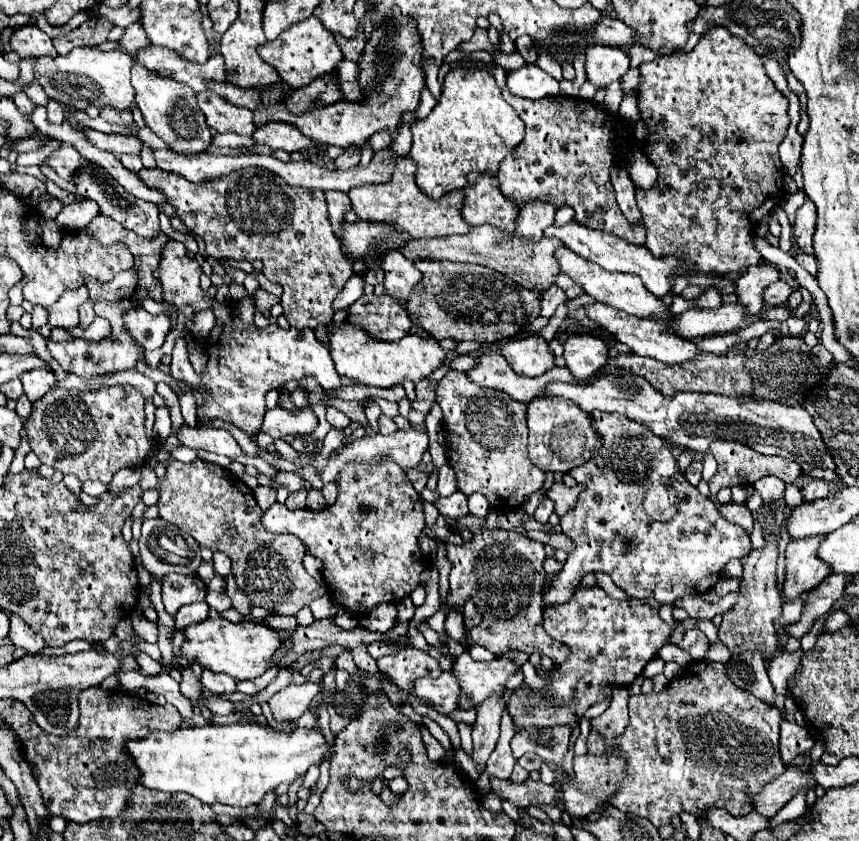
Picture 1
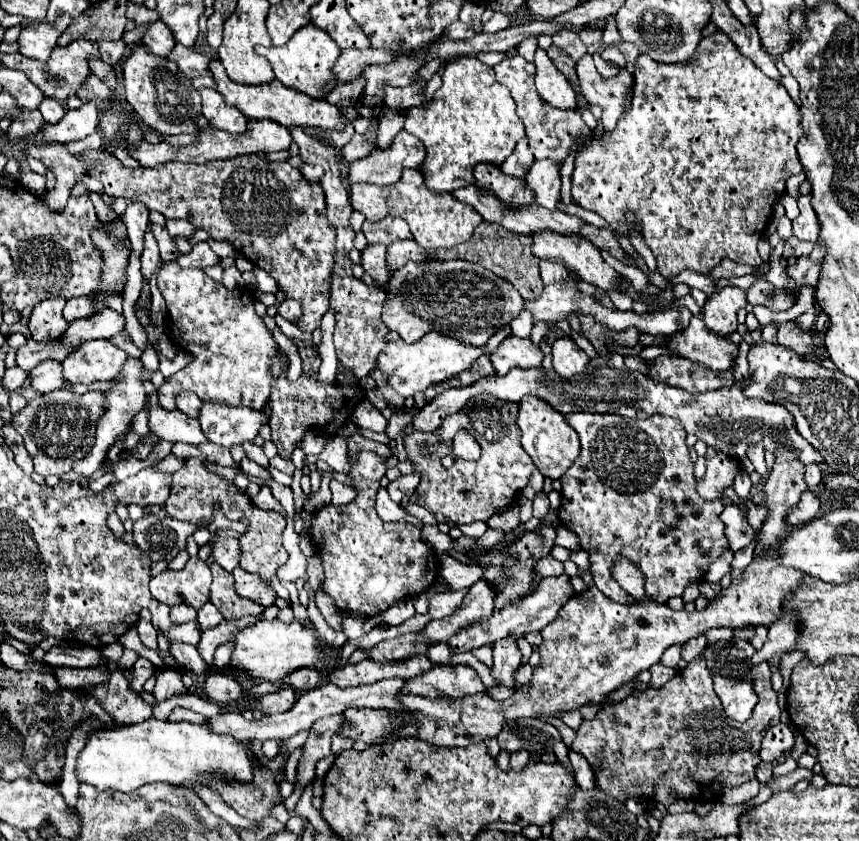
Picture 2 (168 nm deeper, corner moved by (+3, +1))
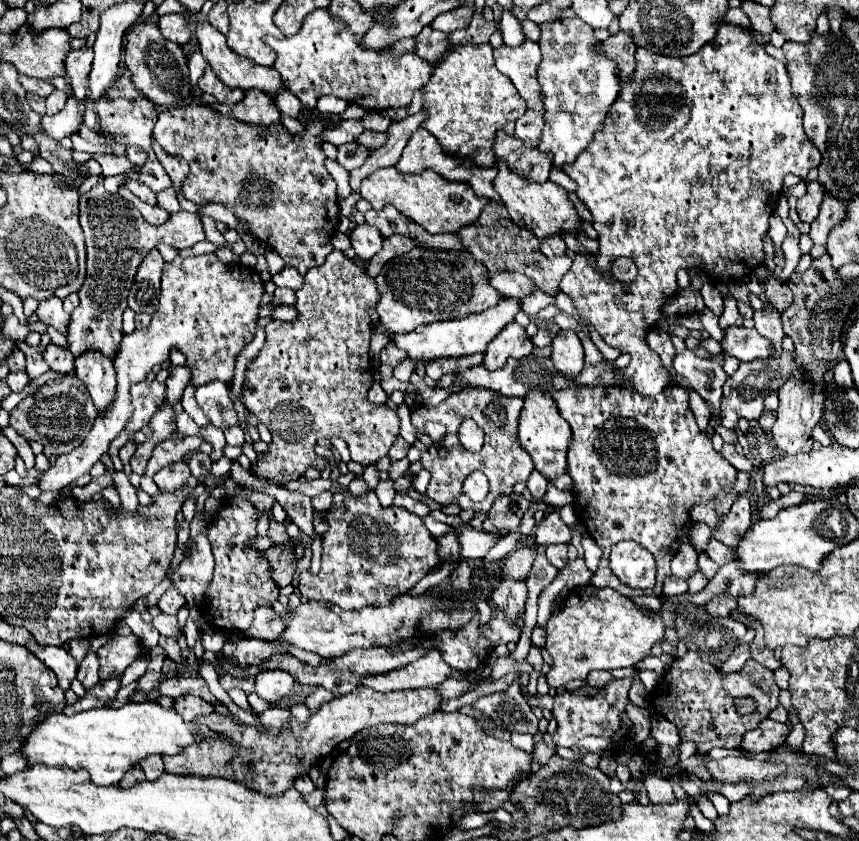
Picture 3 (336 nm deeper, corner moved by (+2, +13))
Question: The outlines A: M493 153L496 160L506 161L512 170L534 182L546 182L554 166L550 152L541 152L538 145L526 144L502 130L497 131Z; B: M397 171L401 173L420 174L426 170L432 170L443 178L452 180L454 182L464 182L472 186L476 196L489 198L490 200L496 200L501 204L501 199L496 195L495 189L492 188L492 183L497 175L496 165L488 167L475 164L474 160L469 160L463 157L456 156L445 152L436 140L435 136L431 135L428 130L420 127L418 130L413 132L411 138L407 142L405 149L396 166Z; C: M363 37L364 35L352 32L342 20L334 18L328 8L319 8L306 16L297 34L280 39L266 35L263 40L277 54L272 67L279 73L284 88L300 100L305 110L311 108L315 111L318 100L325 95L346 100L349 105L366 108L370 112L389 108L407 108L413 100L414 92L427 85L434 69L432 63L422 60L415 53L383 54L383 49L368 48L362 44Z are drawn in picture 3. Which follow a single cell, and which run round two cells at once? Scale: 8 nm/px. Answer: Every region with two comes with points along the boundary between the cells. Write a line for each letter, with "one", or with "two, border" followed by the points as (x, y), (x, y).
A: one
B: one
C: one

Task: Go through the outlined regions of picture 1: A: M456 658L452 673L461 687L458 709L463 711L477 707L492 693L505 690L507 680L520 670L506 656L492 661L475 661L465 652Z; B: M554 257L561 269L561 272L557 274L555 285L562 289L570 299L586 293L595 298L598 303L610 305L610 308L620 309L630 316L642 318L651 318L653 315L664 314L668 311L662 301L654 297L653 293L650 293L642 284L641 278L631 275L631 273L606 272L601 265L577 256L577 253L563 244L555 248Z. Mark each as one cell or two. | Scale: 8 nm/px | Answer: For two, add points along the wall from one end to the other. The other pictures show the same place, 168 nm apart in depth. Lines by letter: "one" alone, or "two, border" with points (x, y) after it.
A: one
B: two, border (561, 272), (564, 272), (584, 292)

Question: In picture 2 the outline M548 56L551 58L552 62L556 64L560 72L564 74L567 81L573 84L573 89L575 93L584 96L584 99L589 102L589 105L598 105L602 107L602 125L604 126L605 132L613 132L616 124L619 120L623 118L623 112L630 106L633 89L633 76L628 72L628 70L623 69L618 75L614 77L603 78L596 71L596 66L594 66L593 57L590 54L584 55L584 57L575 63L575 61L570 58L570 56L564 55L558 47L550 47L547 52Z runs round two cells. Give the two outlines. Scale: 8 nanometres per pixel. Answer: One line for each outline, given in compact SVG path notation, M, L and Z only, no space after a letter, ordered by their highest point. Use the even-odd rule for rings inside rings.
M550 47L547 52L548 56L551 58L552 62L556 64L560 72L564 74L567 81L573 84L573 89L575 93L580 94L581 89L579 87L579 80L576 75L576 63L570 58L570 56L564 55L558 47Z
M590 54L576 63L576 75L581 95L589 105L602 107L602 125L605 132L613 132L616 124L623 118L623 112L630 106L633 89L633 76L623 69L614 77L603 78L596 71Z

